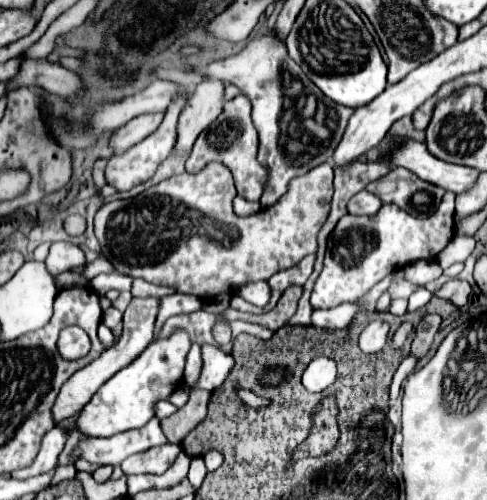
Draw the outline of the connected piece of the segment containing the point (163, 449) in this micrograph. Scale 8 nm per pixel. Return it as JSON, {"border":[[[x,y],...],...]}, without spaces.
{"border":[[[162,444],[148,452],[128,456],[126,462],[122,462],[120,466],[124,474],[162,474],[174,464],[180,452],[182,452],[180,444]]]}

